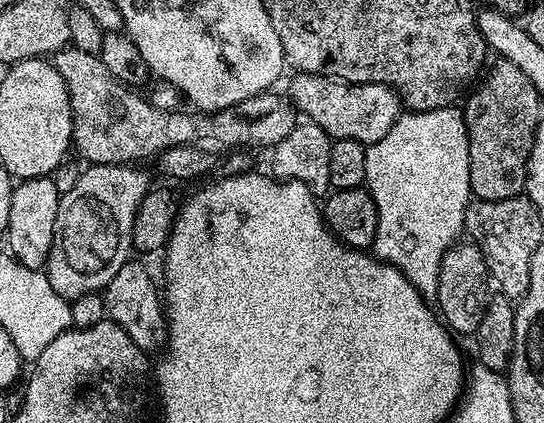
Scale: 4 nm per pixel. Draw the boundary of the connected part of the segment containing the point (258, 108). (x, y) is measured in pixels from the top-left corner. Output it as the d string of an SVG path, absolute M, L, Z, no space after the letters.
M69 47L59 49L50 57L52 65L62 75L66 83L66 91L70 95L70 107L72 108L72 145L85 157L85 162L93 165L127 165L129 163L140 163L143 157L155 158L165 149L173 149L179 145L200 145L211 143L216 145L236 145L232 147L244 147L240 145L265 145L271 147L278 144L282 139L294 131L298 123L298 114L292 108L291 101L280 97L276 91L259 93L242 103L234 103L234 107L220 109L217 113L202 113L199 111L172 112L170 110L159 110L151 105L147 96L140 97L135 88L121 85L106 71L106 67L100 62L95 52L87 49Z

